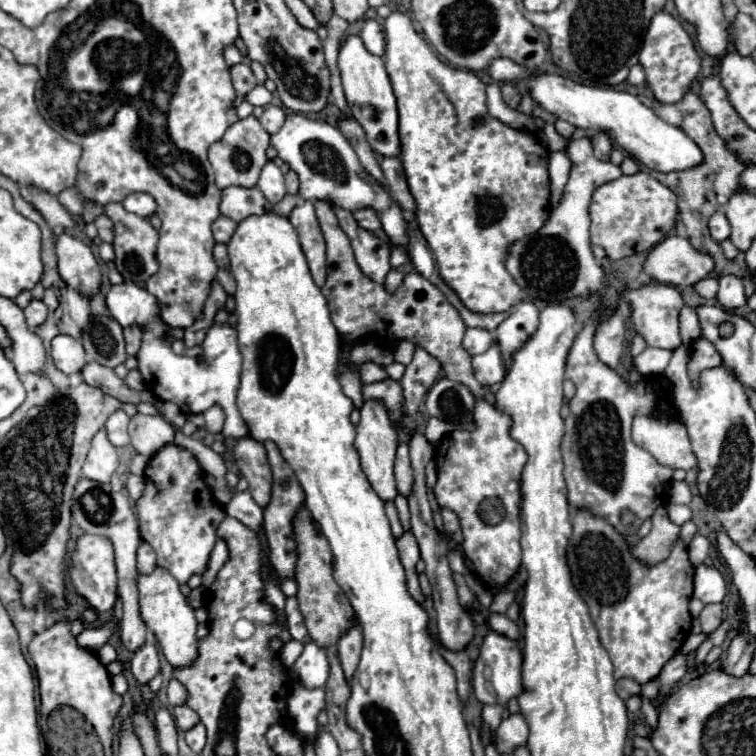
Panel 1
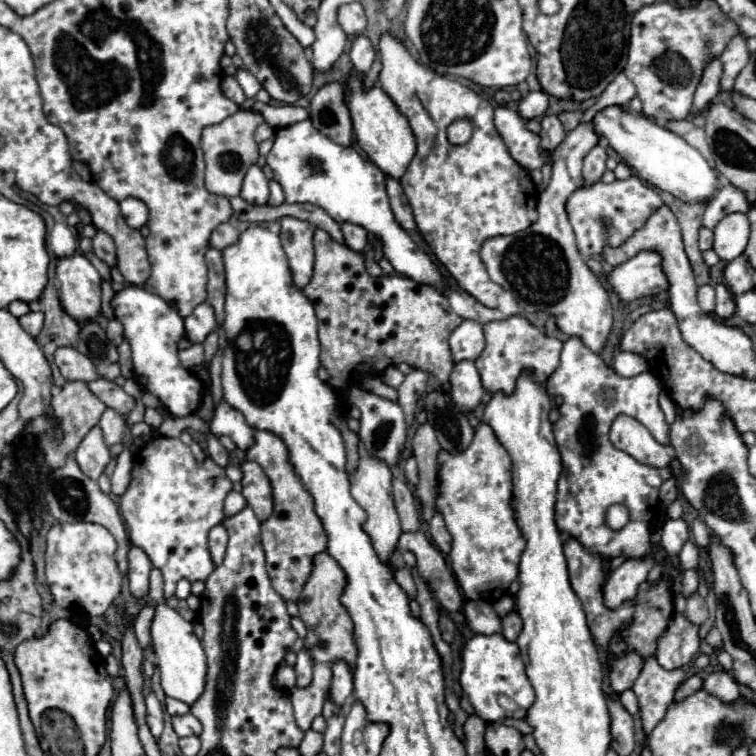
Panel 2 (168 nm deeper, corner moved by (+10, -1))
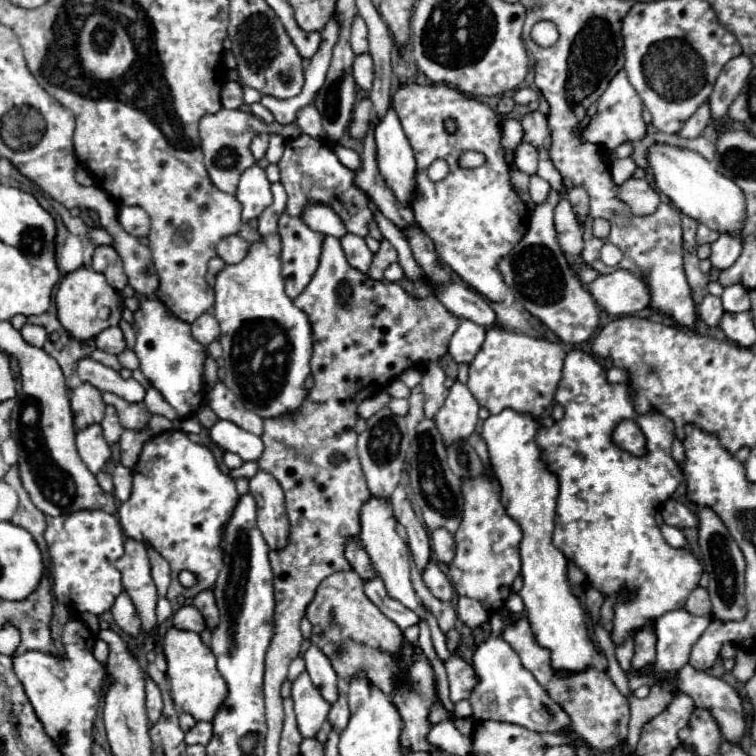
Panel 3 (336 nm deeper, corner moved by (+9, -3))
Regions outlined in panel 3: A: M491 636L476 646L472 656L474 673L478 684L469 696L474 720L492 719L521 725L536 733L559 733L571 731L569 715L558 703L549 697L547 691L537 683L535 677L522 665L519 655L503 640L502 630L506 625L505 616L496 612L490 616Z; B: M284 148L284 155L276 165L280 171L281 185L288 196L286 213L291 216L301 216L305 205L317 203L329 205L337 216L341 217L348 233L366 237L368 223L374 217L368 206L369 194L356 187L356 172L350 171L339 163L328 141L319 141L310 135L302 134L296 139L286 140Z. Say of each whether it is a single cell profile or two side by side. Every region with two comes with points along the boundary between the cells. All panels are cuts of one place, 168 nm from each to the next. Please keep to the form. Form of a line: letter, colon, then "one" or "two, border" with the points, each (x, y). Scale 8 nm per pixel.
A: one
B: one

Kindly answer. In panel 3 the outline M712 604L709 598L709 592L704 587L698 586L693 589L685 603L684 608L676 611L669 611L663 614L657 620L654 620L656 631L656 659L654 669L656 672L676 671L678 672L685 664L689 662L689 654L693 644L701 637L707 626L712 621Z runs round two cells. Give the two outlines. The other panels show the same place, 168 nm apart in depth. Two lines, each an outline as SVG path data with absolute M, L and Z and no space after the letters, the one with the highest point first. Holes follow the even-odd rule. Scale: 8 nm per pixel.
M698 586L693 589L685 603L684 609L695 616L705 616L712 614L712 604L709 592L704 587Z
M684 608L669 611L654 620L656 672L678 672L688 664L693 644L696 644L711 621L711 615L695 616Z

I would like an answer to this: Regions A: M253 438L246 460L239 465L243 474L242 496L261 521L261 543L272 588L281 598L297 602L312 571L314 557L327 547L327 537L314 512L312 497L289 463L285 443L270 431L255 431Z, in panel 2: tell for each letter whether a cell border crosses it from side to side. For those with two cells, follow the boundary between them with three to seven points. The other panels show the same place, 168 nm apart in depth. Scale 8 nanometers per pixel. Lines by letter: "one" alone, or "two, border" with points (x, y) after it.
A: two, border (246, 460), (253, 460), (261, 468), (267, 476), (271, 487), (271, 513), (261, 521)

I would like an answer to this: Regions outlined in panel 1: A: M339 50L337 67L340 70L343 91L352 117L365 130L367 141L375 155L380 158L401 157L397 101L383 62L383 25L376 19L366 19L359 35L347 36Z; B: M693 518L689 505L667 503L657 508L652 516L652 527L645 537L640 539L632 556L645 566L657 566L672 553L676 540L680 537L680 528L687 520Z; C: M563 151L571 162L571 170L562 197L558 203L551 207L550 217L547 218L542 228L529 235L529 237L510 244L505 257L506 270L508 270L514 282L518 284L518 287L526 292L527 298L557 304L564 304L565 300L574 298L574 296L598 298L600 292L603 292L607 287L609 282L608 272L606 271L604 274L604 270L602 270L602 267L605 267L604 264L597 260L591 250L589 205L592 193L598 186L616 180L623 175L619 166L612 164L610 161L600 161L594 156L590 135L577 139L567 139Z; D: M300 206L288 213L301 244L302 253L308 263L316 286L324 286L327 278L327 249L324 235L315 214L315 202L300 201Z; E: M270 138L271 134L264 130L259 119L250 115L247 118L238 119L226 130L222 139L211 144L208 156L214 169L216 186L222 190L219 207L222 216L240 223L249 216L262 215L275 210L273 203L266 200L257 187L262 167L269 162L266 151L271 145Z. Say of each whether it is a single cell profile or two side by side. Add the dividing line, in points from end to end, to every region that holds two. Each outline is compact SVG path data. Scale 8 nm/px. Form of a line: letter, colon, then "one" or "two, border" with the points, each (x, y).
A: two, border (359, 34), (363, 45), (375, 55), (382, 57)
B: two, border (666, 506), (667, 517), (680, 526)
C: one
D: one
E: two, border (256, 187), (229, 185), (221, 189)

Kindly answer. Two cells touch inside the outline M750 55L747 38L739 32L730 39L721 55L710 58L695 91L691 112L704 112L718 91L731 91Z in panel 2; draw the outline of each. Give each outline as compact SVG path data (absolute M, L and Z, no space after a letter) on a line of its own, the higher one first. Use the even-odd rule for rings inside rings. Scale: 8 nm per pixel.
M740 32L732 39L719 55L723 66L720 87L722 91L729 92L734 88L735 80L740 71L748 64L751 51L748 49L747 38Z
M719 56L709 59L706 68L694 94L691 112L700 114L711 105L712 99L721 91L720 81L723 74L723 66Z

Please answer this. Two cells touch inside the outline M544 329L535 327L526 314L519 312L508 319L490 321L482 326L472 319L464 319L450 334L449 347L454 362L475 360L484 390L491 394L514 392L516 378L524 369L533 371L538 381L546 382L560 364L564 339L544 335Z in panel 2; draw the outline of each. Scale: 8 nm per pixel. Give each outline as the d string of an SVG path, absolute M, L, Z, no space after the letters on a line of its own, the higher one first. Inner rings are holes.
M519 312L508 319L490 321L483 326L485 346L482 354L475 359L477 371L484 390L491 394L496 391L504 391L510 394L514 392L516 378L524 369L533 371L538 381L546 382L560 364L564 339L552 339L544 335L544 329L535 327L526 314Z
M464 319L450 334L449 347L454 362L478 359L484 346L483 326L472 319Z

